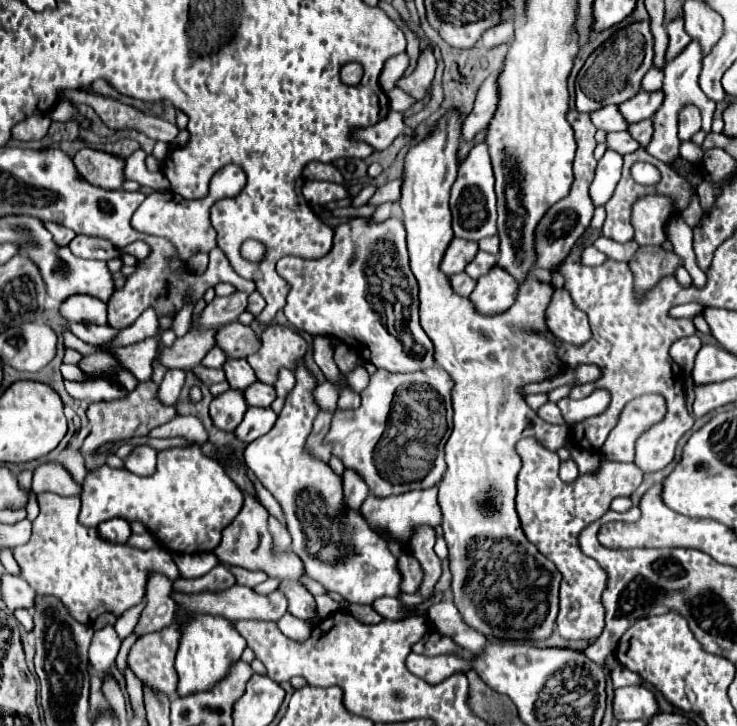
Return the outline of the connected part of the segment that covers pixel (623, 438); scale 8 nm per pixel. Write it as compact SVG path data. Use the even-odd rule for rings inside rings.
M644 394L628 402L622 410L620 420L606 444L600 450L602 460L618 460L618 462L634 462L634 446L644 430L652 428L666 414L666 402L660 394Z

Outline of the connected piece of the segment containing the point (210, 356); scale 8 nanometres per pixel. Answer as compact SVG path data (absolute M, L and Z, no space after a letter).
M214 346L206 356L204 356L204 360L202 360L202 364L206 366L206 368L222 368L222 364L226 362L226 354L224 354L224 350L222 348L218 348L218 346Z

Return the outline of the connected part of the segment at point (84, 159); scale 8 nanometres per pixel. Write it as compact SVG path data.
M84 148L74 156L74 166L78 174L100 188L118 190L124 182L124 158Z

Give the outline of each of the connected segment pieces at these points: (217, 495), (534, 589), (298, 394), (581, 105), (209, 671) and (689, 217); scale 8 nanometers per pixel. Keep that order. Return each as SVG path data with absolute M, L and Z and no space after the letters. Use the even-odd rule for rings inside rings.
M194 444L190 448L170 448L158 452L158 468L150 478L140 478L130 470L114 470L110 466L102 466L90 472L84 480L80 522L84 522L84 526L98 526L100 522L106 522L110 518L126 518L128 522L140 520L162 548L170 552L198 554L212 552L220 544L224 526L228 526L236 518L242 504L242 490L228 478L226 470L216 460L204 456Z
M456 112L446 114L436 132L422 144L410 148L406 156L406 174L402 186L400 206L404 212L406 242L410 252L410 266L420 284L420 324L436 348L436 362L452 376L452 406L454 406L454 430L446 444L446 464L448 470L440 480L438 502L442 508L442 530L450 552L450 572L452 572L452 592L454 604L460 610L464 622L482 634L492 634L496 638L532 638L546 640L552 634L558 616L558 588L562 574L556 566L544 558L538 548L528 542L520 528L520 520L514 508L516 496L516 474L520 472L520 456L516 454L516 442L522 438L536 438L544 448L556 452L566 444L568 428L554 426L538 418L538 414L526 404L522 388L526 384L544 382L564 372L564 362L558 356L558 348L552 340L546 340L546 308L552 300L554 286L530 280L518 290L514 306L500 316L482 316L476 312L468 298L458 296L450 288L450 278L440 270L444 250L454 238L450 226L450 188L456 180L458 160L456 148L460 142L462 116Z
M302 362L296 370L296 386L288 394L274 428L246 446L244 462L280 502L292 534L292 550L302 558L306 574L312 580L318 580L330 592L342 594L350 604L372 604L382 596L398 598L402 594L402 576L396 566L396 556L388 550L388 544L368 528L360 512L344 508L342 478L336 476L328 464L312 458L304 450L306 436L320 412L312 398L314 386L316 380ZM308 532L316 532L318 542L310 540Z
M636 22L636 24L630 24L628 28L624 28L622 32L618 30L610 40L604 42L604 46L600 46L588 58L588 68L582 68L578 72L578 76L576 76L576 110L590 114L594 110L600 110L600 106L620 104L620 102L636 96L640 92L642 76L652 66L652 58L654 58L654 36L650 32L650 24L648 22Z
M190 614L190 622L182 626L182 640L176 654L176 672L178 672L178 696L190 696L196 692L206 692L216 686L222 678L228 676L234 662L240 660L246 642L234 630L234 626L222 616L210 614Z
M694 196L692 202L690 202L690 206L688 206L680 216L684 218L684 222L686 222L690 228L694 228L696 222L702 218L702 214L704 214L704 210L702 210L702 206L700 206L700 200L698 200L698 196Z

